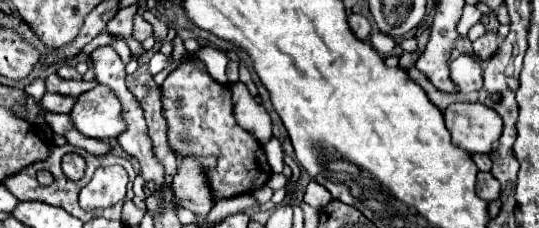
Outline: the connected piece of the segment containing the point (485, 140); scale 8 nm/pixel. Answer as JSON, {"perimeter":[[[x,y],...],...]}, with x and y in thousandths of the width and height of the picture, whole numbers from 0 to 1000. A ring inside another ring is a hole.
{"perimeter":[[[835,456],[824,482],[839,623],[872,675],[909,675],[931,588],[931,518],[898,456]]]}

